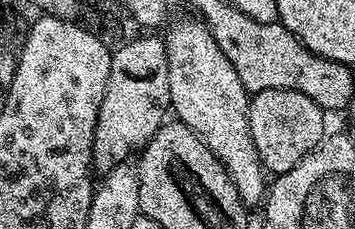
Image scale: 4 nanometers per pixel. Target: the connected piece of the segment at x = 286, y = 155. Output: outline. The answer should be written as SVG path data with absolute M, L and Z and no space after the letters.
M262 90L251 93L248 117L250 138L254 138L258 158L265 169L276 176L294 170L294 166L298 166L298 162L302 162L302 158L306 158L306 154L310 154L310 150L314 150L314 146L318 146L318 142L326 135L324 109L306 98L306 94L298 94L298 90Z

